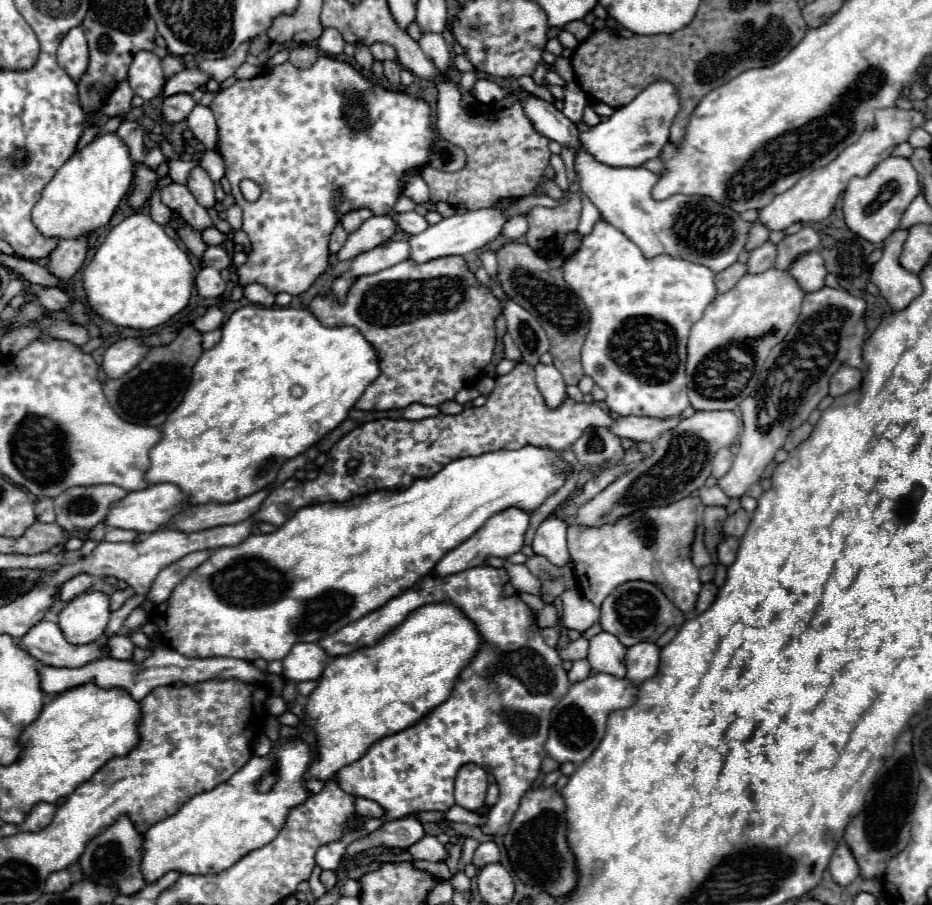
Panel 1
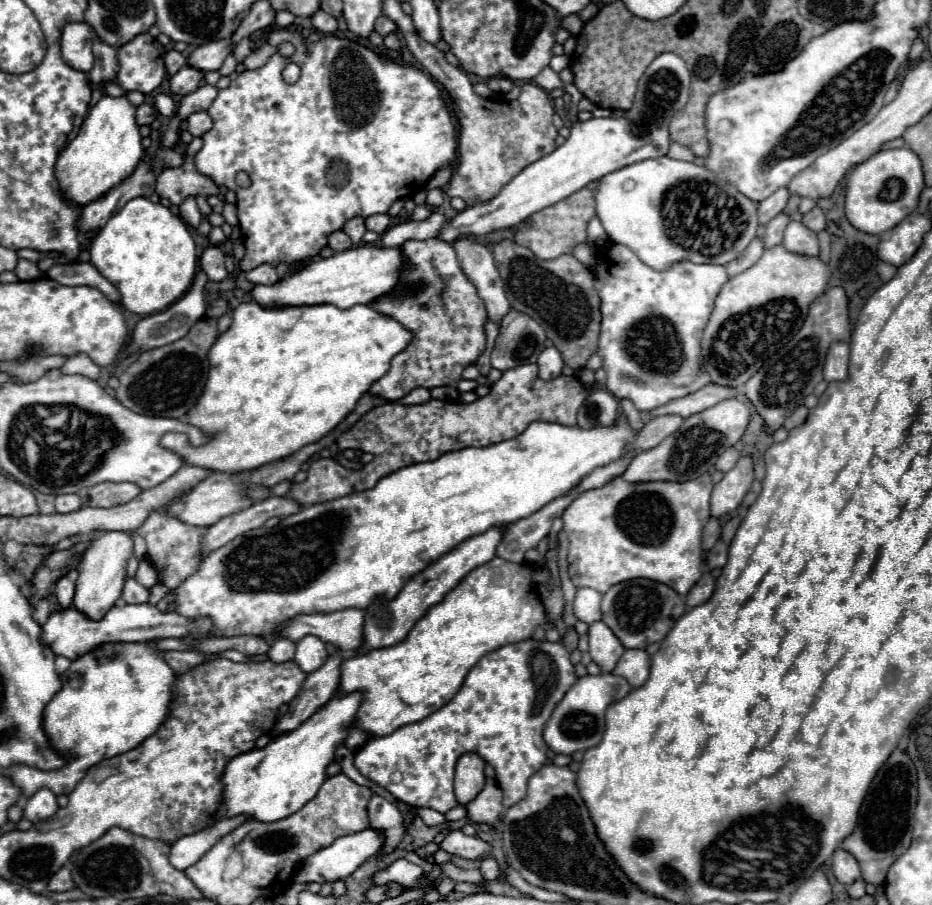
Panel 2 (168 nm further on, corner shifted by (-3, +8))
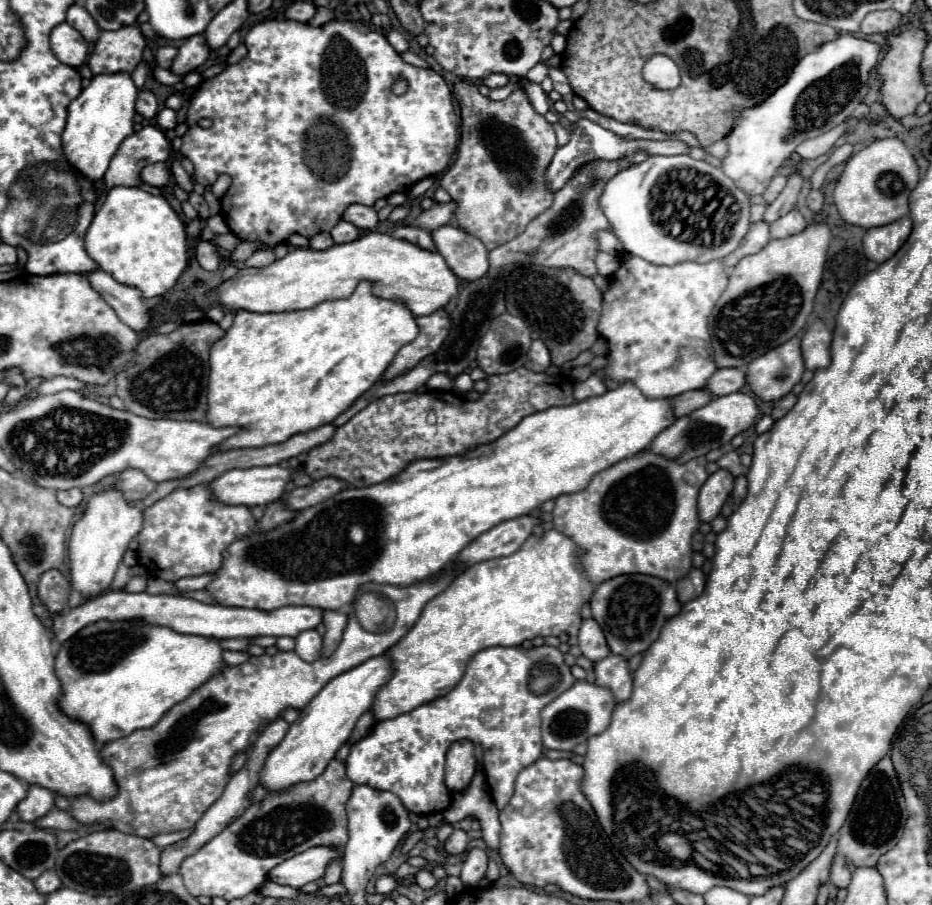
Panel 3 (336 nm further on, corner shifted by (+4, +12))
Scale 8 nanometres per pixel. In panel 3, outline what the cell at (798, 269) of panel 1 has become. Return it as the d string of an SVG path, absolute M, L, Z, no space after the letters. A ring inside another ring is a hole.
M791 209L789 213L785 213L783 217L779 217L777 221L771 223L771 237L783 239L783 237L789 237L789 235L795 235L795 233L803 231L805 225L807 225L805 217L797 209Z

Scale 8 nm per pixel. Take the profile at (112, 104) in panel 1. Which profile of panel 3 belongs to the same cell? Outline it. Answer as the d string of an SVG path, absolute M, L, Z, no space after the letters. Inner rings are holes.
M73 3L69 9L67 9L67 17L65 21L75 27L89 43L97 41L97 35L99 35L99 27L97 23L93 21L93 17L87 13L87 9L79 3Z

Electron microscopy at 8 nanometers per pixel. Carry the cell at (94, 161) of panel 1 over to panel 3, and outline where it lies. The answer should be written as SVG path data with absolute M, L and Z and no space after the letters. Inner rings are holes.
M103 73L95 75L89 87L85 87L81 95L69 103L67 125L63 131L63 151L69 163L85 177L99 181L123 139L133 133L137 93L139 91L129 73Z

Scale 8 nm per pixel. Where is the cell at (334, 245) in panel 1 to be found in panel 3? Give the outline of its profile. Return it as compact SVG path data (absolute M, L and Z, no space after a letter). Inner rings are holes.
M317 233L309 239L309 247L311 249L329 249L333 245L333 239L329 233Z

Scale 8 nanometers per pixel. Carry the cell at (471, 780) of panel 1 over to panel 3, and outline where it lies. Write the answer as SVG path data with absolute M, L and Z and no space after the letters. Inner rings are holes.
M457 741L447 751L445 763L445 785L453 793L461 793L469 787L475 775L475 745L471 741Z

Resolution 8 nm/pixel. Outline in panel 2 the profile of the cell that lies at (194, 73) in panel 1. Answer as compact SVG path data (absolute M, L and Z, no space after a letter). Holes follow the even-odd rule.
M222 39L216 43L206 43L200 45L190 57L188 57L188 65L202 71L202 73L210 73L210 71L218 71L220 65L224 63L224 59L228 57L228 53L232 43L230 39Z

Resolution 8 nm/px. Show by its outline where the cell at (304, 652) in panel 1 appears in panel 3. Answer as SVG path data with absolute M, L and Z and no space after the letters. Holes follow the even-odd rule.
M311 629L311 631L303 631L301 635L297 635L297 645L295 645L295 651L301 659L305 661L315 661L321 657L321 649L323 649L323 637Z

